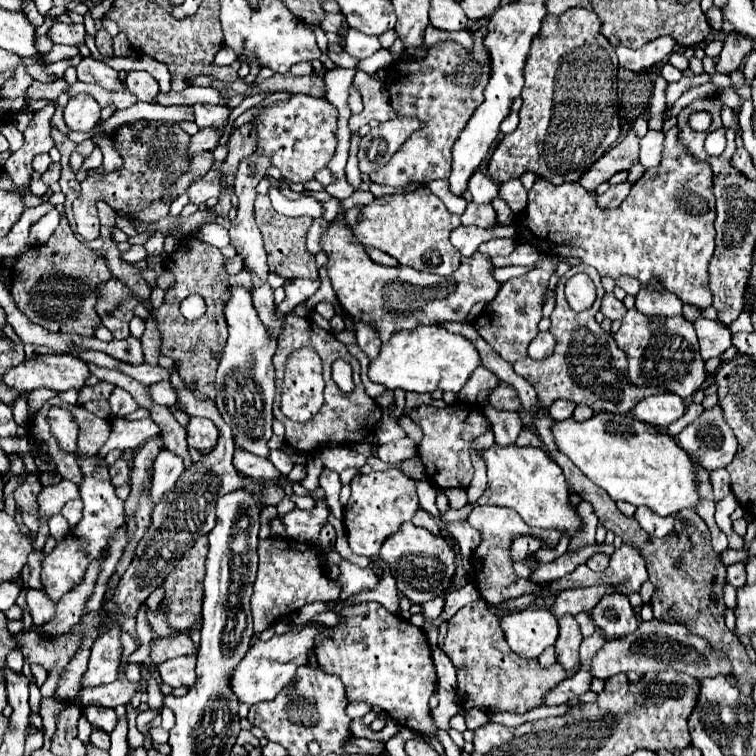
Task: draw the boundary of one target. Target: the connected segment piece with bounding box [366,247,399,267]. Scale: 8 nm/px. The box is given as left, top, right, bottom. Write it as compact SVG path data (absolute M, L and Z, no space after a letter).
M367 247L366 250L370 258L374 262L380 265L390 266L390 267L399 265L398 261L395 258L389 256L388 254L385 254L384 252L381 252L381 250L367 248Z

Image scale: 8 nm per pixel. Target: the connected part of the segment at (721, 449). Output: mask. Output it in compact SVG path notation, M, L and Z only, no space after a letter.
M719 404L703 410L695 422L683 428L677 440L681 448L693 452L707 470L725 468L737 452L737 440L723 418L723 408Z

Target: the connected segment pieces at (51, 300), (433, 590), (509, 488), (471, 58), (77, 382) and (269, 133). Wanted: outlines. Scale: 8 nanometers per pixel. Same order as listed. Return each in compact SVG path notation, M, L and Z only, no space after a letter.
M61 218L61 224L47 244L31 246L29 252L17 260L11 278L13 300L33 324L51 332L73 332L85 336L93 336L95 324L101 324L93 304L97 302L101 286L111 278L111 272L105 266L105 260L75 238L67 218Z
M403 522L397 534L385 540L379 558L389 564L393 578L397 580L397 590L401 596L409 598L413 604L425 604L449 590L455 574L455 546L445 534L431 534L425 528L417 528L411 522Z
M493 446L481 452L487 464L487 488L477 504L495 504L513 508L529 526L555 528L561 534L573 538L581 528L577 508L569 502L569 486L561 468L541 448L519 448L519 446Z
M487 28L473 32L473 50L465 50L457 42L435 44L425 58L403 58L389 66L387 92L397 116L413 116L425 122L425 130L417 130L397 154L379 172L371 174L371 182L381 186L407 186L409 182L431 182L449 178L451 172L451 146L459 138L461 130L473 116L475 108L483 102L483 90L489 82L491 62L483 48L483 36Z
M41 354L37 358L23 360L17 368L13 366L1 376L5 386L19 394L29 394L37 388L53 388L57 392L69 388L81 388L89 368L83 360L71 354Z
M293 94L291 100L279 102L277 106L263 108L255 118L259 140L257 150L269 156L273 166L281 170L287 182L307 182L315 178L315 172L325 168L329 158L333 158L335 138L333 126L337 126L337 110L325 102L325 98L309 98L305 94Z

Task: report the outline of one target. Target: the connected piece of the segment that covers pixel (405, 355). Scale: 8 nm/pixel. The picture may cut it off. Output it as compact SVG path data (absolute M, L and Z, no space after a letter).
M417 326L413 330L397 330L391 340L381 344L377 358L369 362L367 376L375 384L383 384L387 390L403 392L459 392L469 380L471 372L479 366L479 354L467 338L441 330L441 326Z

